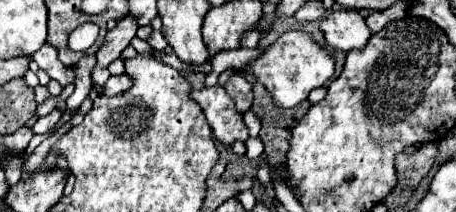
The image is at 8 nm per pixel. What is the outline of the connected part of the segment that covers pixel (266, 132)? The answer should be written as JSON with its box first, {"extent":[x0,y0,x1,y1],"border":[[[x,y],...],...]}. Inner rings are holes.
{"extent":[251,83,311,171],"border":[[[255,83],[255,99],[251,105],[251,111],[261,121],[261,141],[265,145],[265,155],[271,165],[279,165],[281,171],[285,171],[285,153],[289,149],[289,139],[291,139],[291,129],[301,121],[301,117],[309,111],[311,103],[299,103],[297,107],[291,107],[289,111],[279,109],[273,105],[271,95],[263,89],[263,85]]]}

